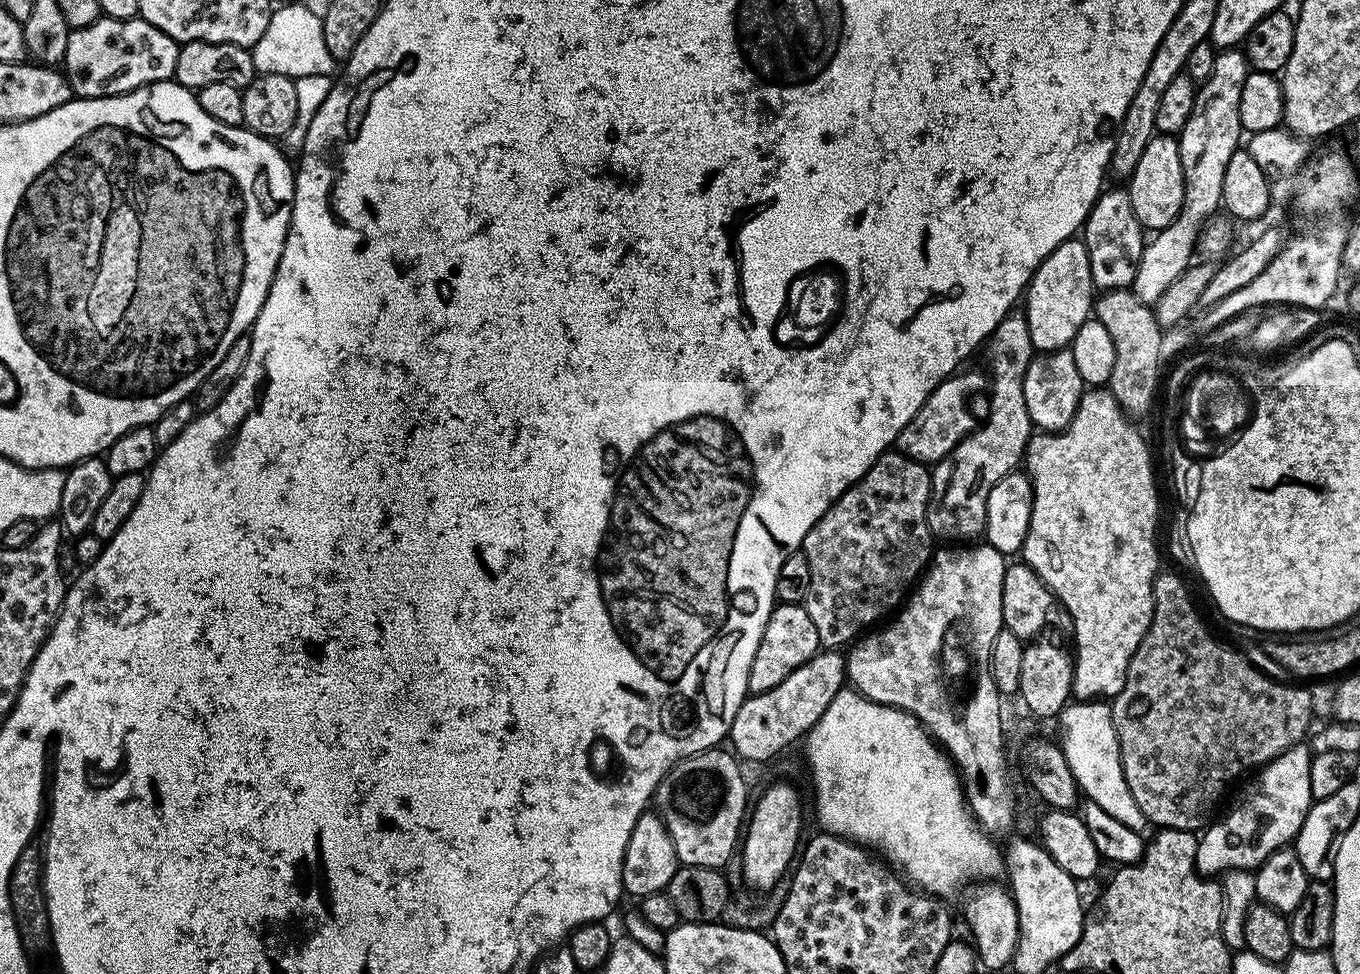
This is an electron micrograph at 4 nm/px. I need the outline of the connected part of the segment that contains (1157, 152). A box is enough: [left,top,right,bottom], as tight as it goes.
[1127,134,1184,230]

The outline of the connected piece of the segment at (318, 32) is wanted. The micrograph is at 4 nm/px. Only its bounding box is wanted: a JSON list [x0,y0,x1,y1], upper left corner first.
[250,4,334,80]

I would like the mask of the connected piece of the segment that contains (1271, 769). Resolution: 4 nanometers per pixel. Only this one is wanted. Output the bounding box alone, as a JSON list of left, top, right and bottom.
[1196,742,1314,878]

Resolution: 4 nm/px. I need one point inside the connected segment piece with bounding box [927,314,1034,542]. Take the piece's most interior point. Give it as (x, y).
(961, 484)

